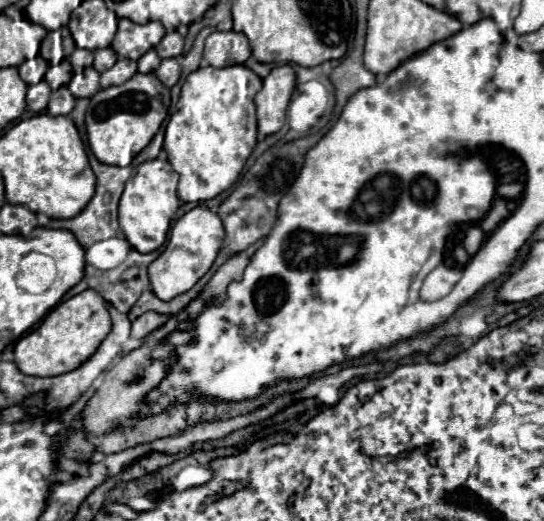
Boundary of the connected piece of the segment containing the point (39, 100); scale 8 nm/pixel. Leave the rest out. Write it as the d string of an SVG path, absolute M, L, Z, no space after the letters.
M44 80L28 88L28 94L26 94L28 110L32 110L32 112L44 112L46 106L48 106L48 100L50 100L50 86Z

